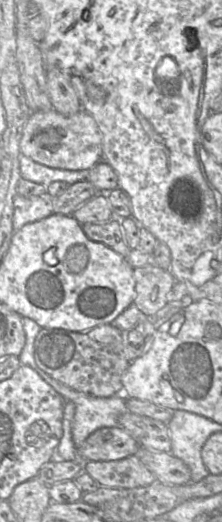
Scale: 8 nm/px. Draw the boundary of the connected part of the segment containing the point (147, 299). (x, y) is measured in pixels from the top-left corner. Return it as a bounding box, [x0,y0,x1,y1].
[134,265,175,318]

